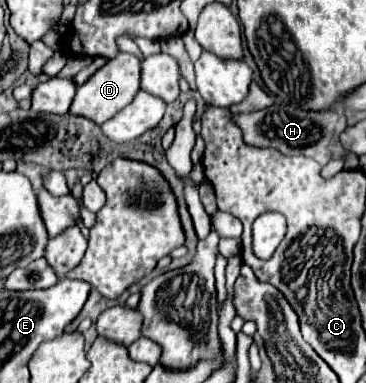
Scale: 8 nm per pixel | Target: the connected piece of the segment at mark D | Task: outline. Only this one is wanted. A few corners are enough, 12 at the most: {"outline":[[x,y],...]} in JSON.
{"outline":[[119,53],[77,87],[71,113],[97,125],[141,89],[141,59]]}

